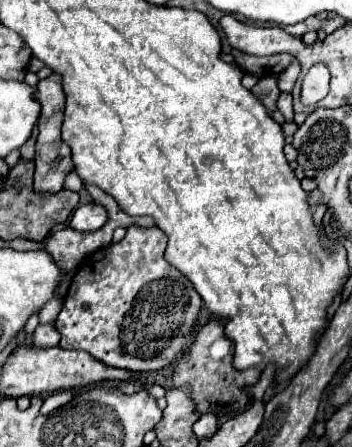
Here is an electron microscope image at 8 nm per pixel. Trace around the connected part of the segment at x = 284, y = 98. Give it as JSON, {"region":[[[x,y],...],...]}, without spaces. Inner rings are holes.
{"region":[[[281,92],[277,101],[277,109],[284,115],[286,121],[294,118],[293,103],[291,93]]]}

